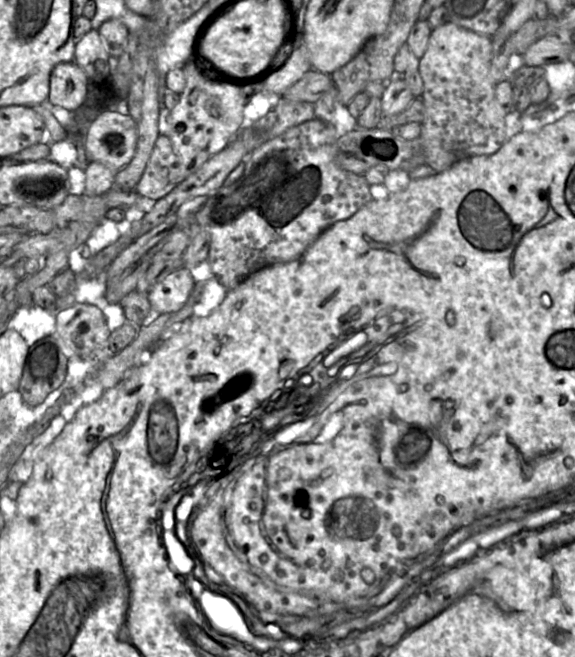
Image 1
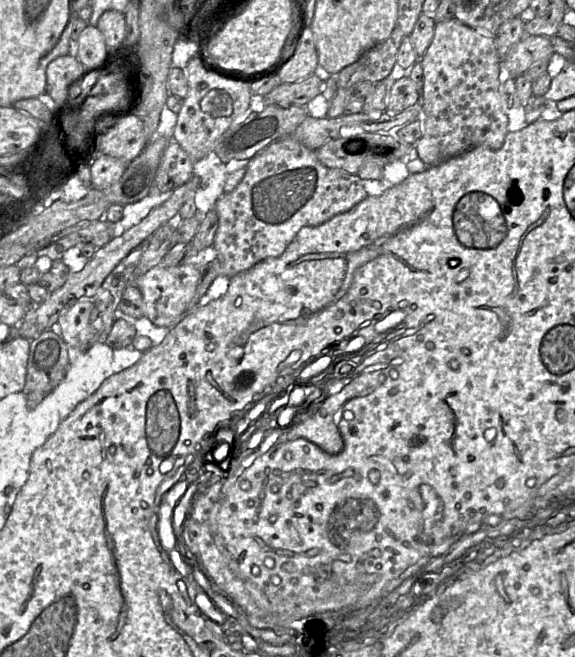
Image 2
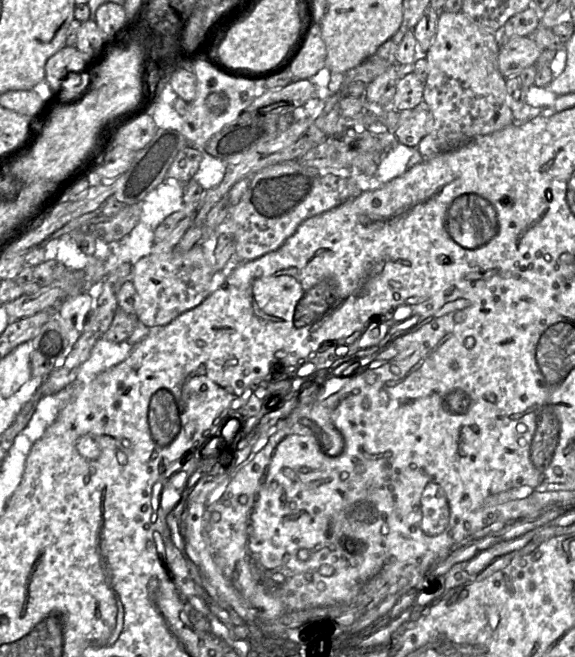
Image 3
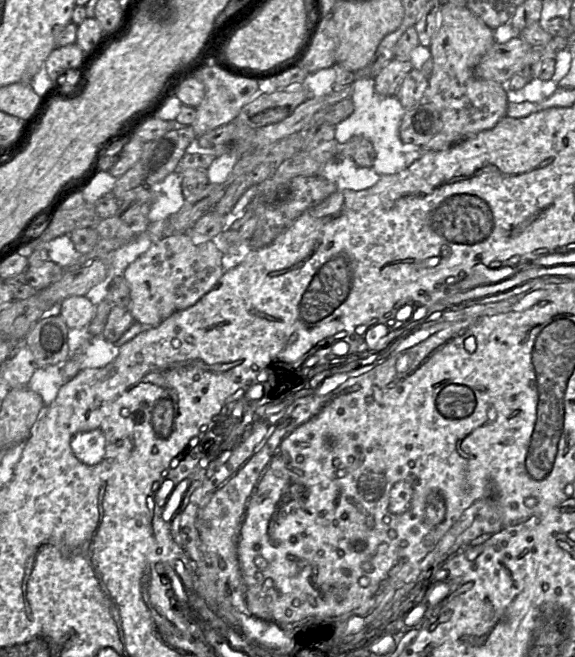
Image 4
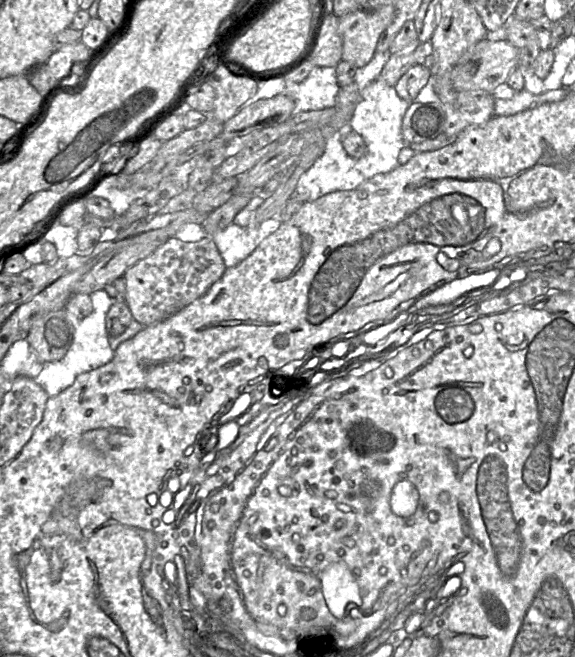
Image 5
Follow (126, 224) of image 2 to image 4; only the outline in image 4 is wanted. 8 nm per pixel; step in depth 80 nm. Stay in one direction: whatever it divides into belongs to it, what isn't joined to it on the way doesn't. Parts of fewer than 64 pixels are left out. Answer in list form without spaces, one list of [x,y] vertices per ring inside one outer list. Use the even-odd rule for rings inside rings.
[[[174,171],[151,188],[153,202],[148,214],[150,223],[167,220],[186,204],[182,192],[182,181],[183,176]]]

